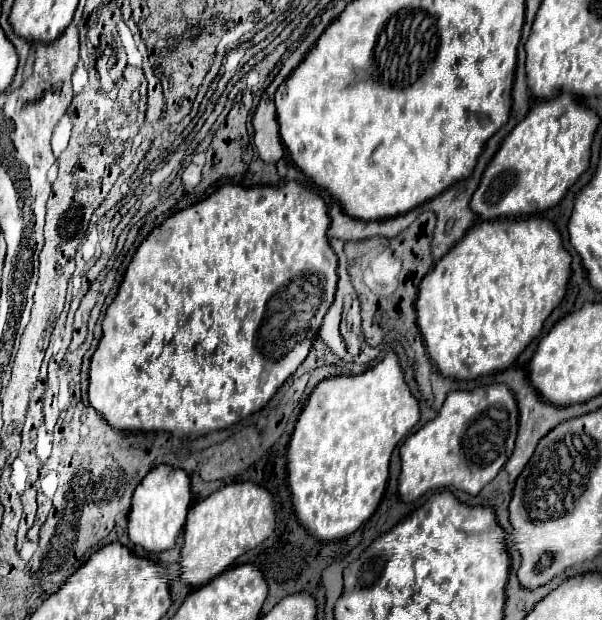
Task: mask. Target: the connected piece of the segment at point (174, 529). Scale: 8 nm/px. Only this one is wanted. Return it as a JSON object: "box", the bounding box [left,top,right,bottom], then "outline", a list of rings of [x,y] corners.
{"box":[129,464,191,552],"outline":[[[167,464],[155,466],[137,486],[129,512],[129,540],[149,552],[165,552],[175,546],[191,506],[191,480],[185,470]]]}

